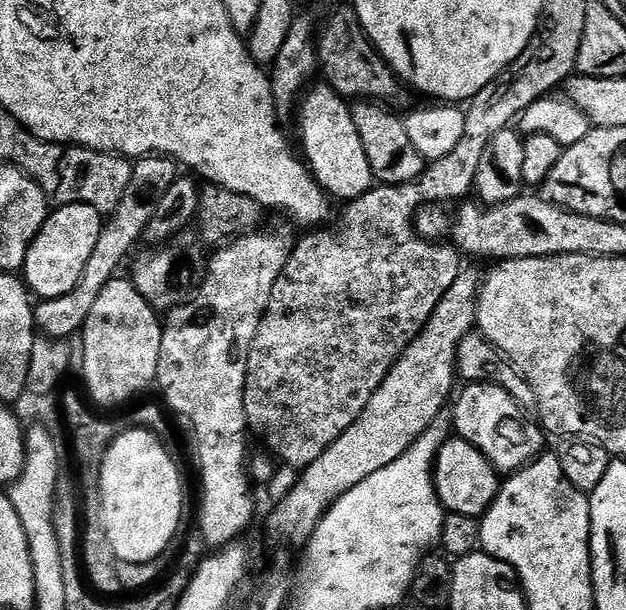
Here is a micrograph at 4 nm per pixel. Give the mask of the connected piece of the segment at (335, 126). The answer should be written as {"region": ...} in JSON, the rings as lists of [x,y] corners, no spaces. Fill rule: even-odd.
{"region":[[[313,86],[299,102],[298,133],[307,168],[325,192],[339,202],[349,203],[375,185],[368,157],[352,121],[351,106],[330,86]]]}

